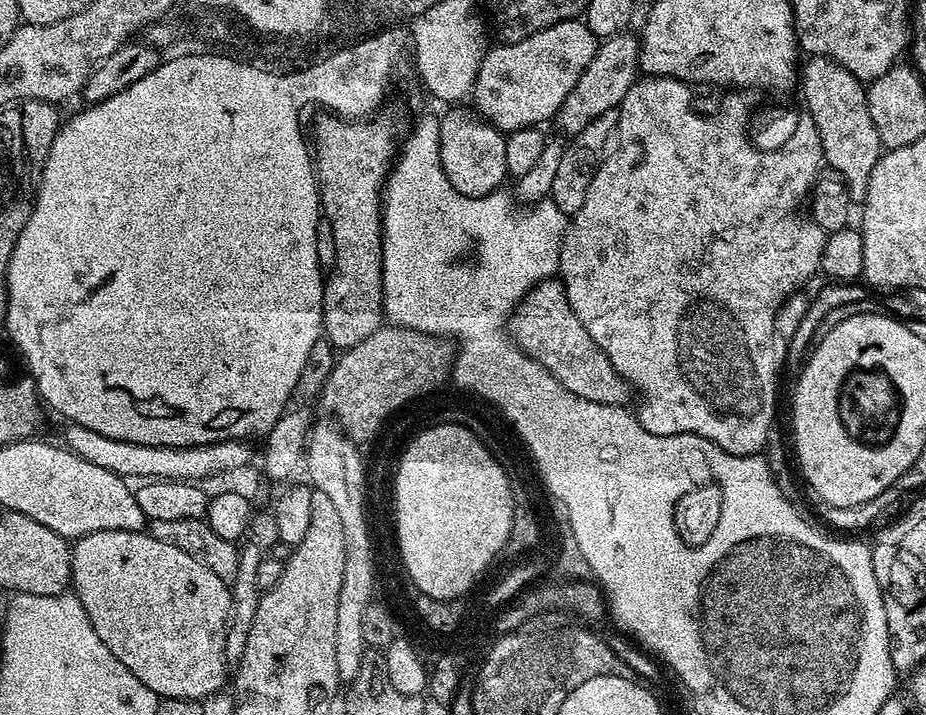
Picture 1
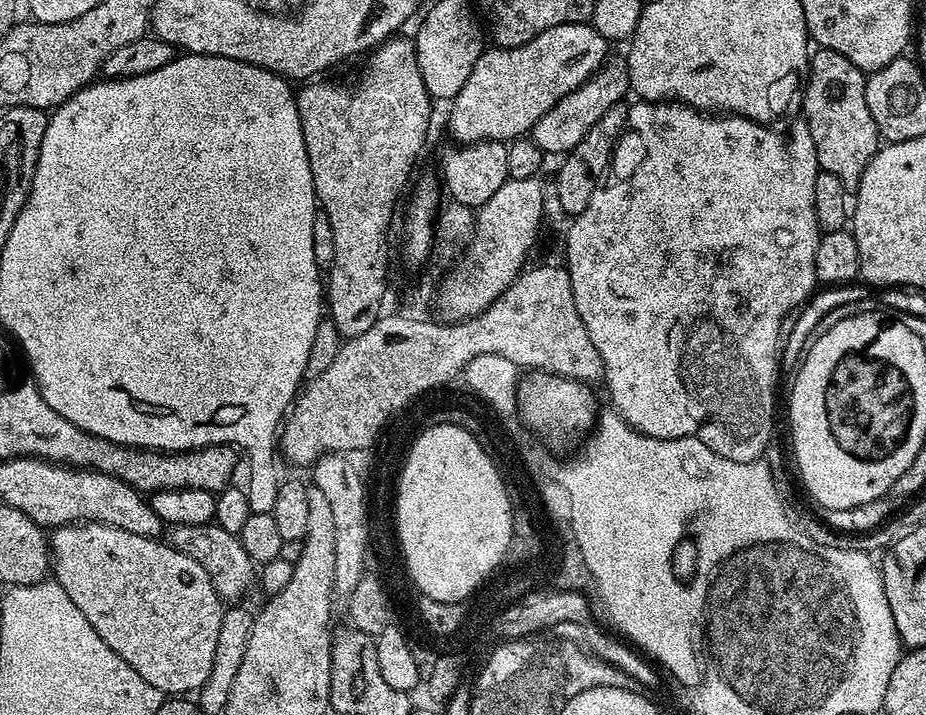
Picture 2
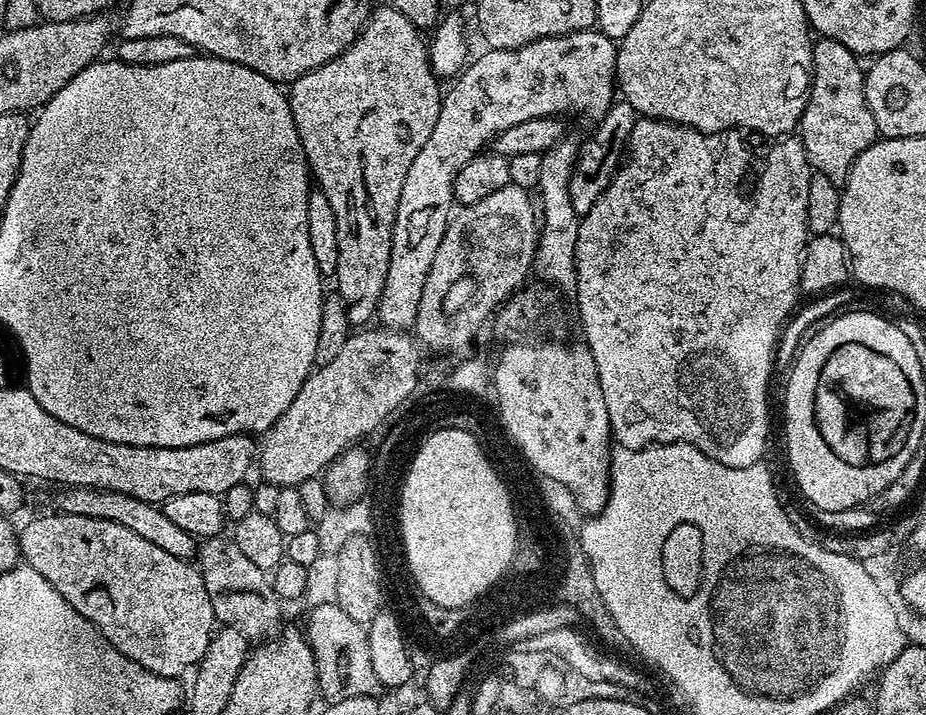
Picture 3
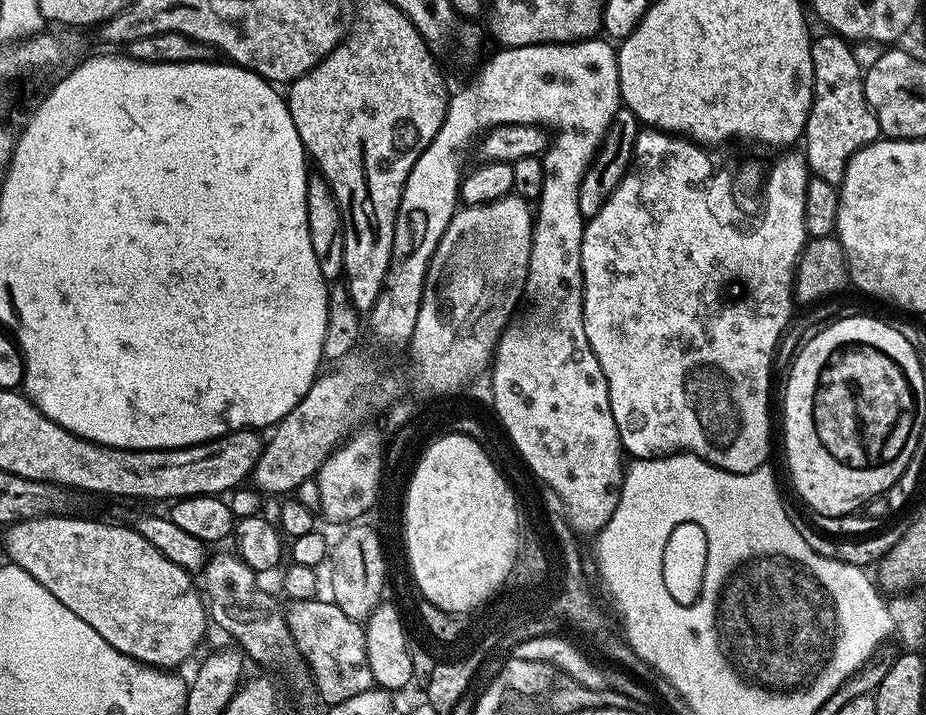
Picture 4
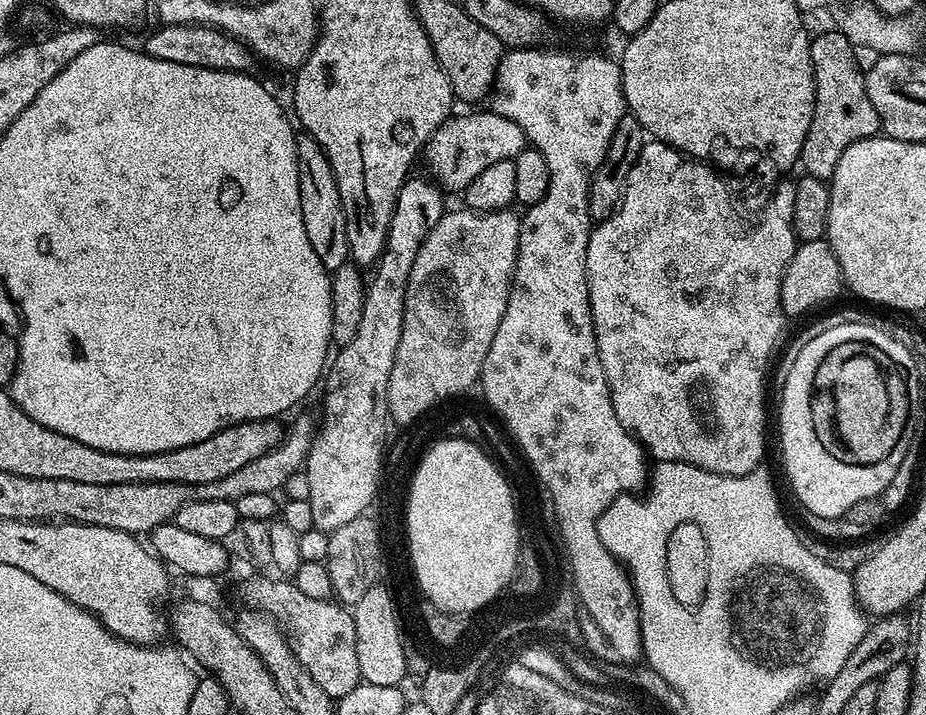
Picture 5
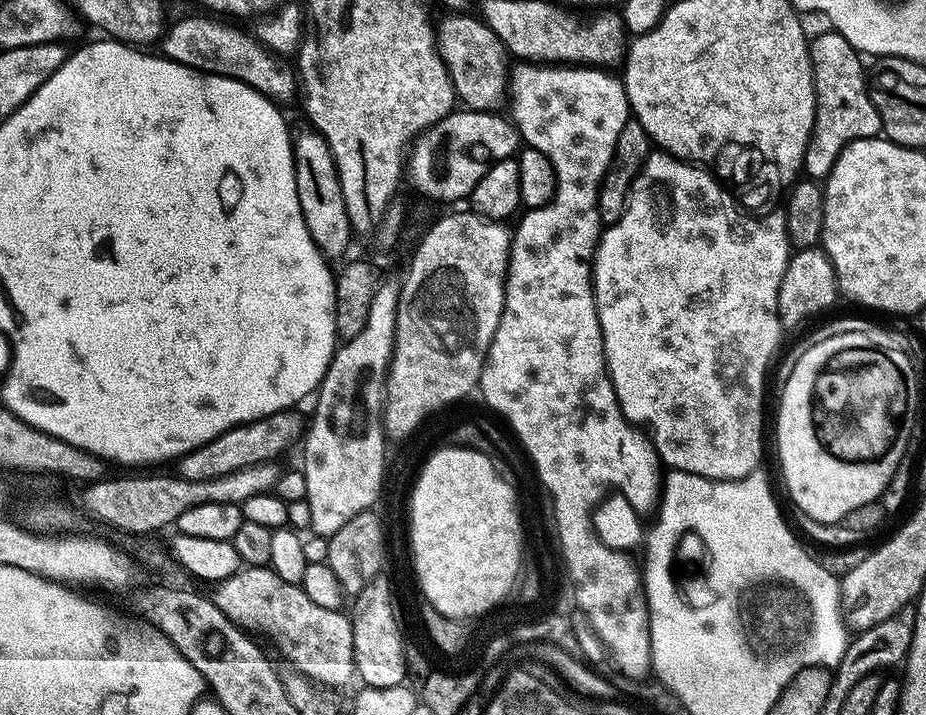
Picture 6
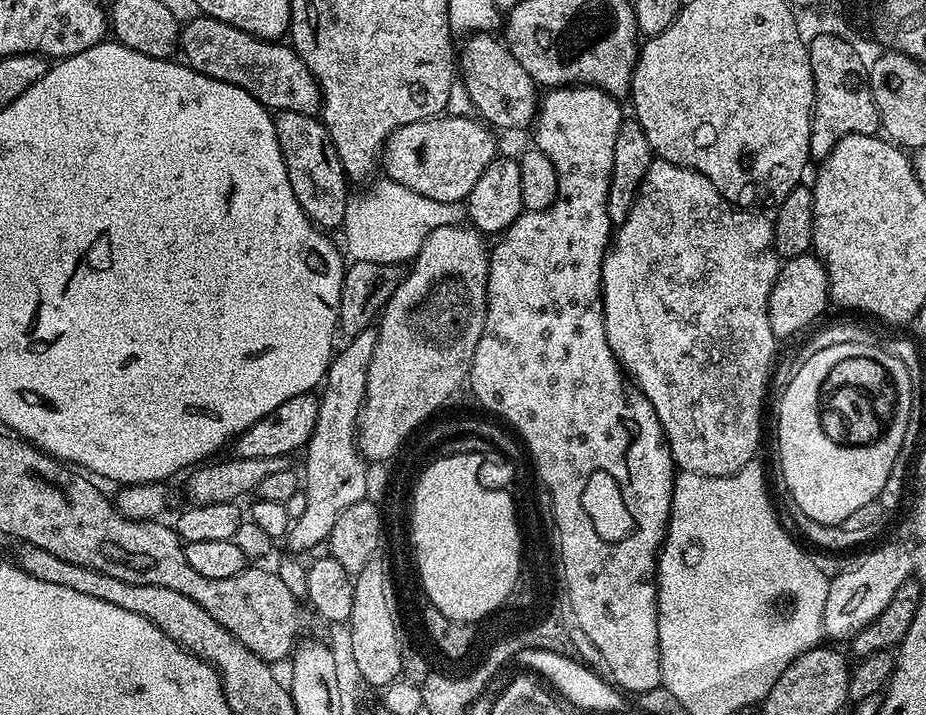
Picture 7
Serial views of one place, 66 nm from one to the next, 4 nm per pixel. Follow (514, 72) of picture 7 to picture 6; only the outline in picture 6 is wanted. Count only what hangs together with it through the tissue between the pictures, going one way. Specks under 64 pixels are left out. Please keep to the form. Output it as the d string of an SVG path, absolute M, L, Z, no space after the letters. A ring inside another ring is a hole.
M448 14L444 21L435 25L436 49L440 51L442 62L450 74L452 88L456 91L457 101L465 109L473 112L496 112L505 104L510 96L510 53L503 42L494 34L490 25L485 24L479 15L464 16L468 14Z

